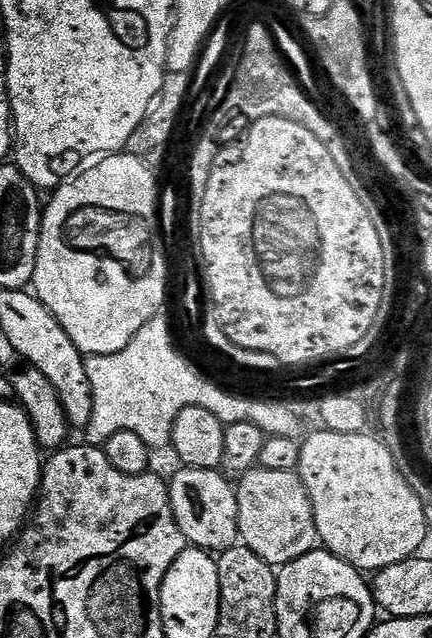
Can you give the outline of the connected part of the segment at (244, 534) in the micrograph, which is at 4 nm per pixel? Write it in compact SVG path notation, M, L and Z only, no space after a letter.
M254 466L236 481L237 535L240 543L271 566L280 566L314 551L319 537L313 507L296 471Z

